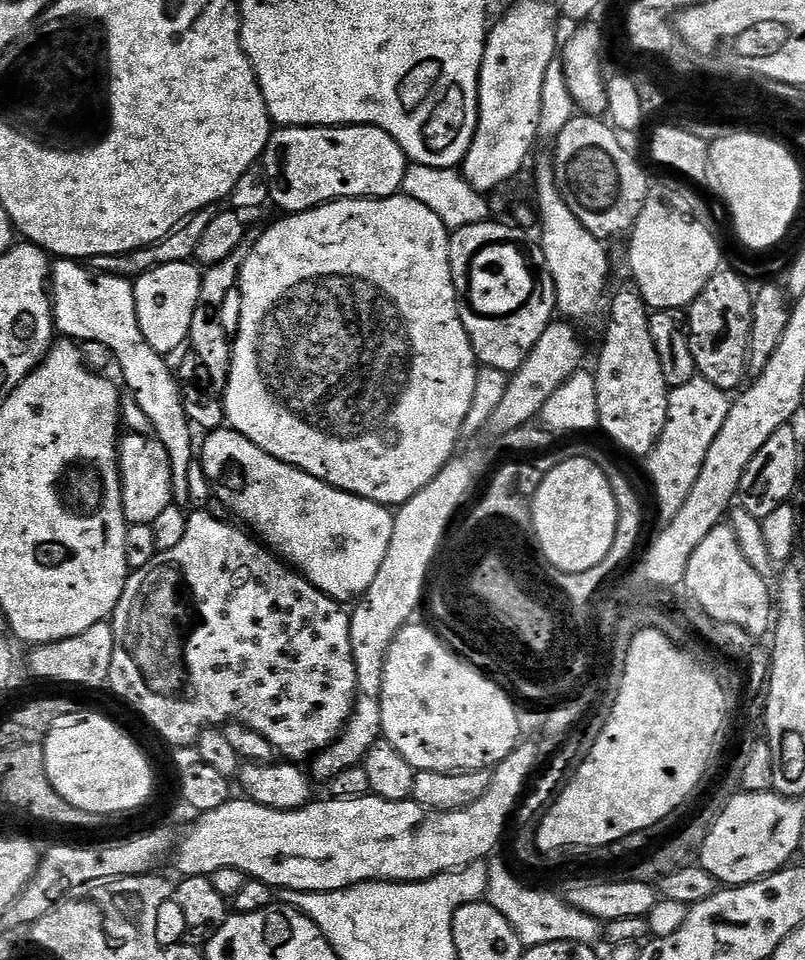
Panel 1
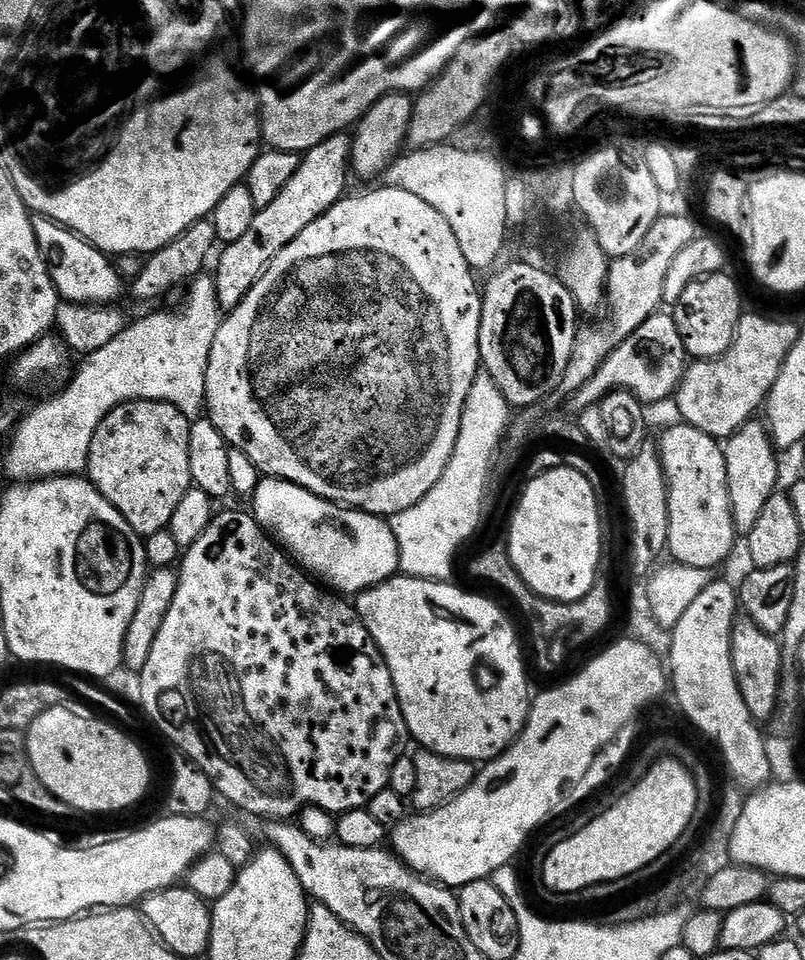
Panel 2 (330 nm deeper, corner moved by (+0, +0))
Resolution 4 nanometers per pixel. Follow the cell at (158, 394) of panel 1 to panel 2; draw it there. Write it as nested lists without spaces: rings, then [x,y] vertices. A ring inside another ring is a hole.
[[[32,216],[32,225],[34,226],[34,238],[38,238],[38,250],[42,258],[48,264],[48,274],[56,287],[56,293],[59,294],[61,301],[70,304],[112,306],[120,296],[120,291],[125,291],[126,284],[120,273],[117,271],[117,265],[105,253],[99,252],[92,244],[71,232],[68,228],[63,228],[61,224],[55,224],[50,218],[45,216]]]

